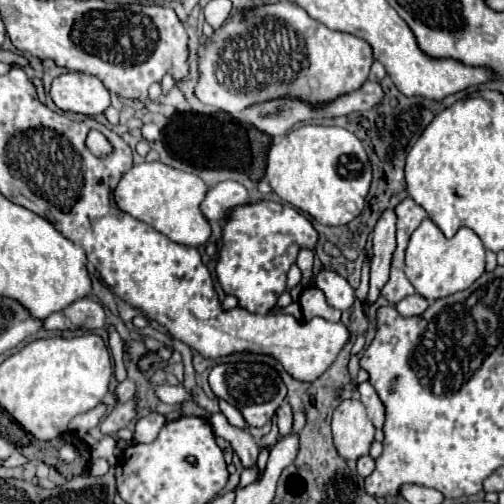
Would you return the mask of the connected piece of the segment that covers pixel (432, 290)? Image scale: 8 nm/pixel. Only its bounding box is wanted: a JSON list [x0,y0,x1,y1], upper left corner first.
[406,219,484,301]

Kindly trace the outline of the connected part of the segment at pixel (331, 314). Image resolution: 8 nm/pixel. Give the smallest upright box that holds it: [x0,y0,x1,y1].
[300,287,340,321]

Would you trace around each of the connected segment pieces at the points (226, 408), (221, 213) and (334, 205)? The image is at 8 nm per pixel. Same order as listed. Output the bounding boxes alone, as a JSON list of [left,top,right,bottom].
[[220,401,246,429],[200,181,252,223],[266,125,372,225]]

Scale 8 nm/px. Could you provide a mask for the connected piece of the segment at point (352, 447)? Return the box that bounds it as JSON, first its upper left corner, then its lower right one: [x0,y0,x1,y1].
[332,399,374,459]

